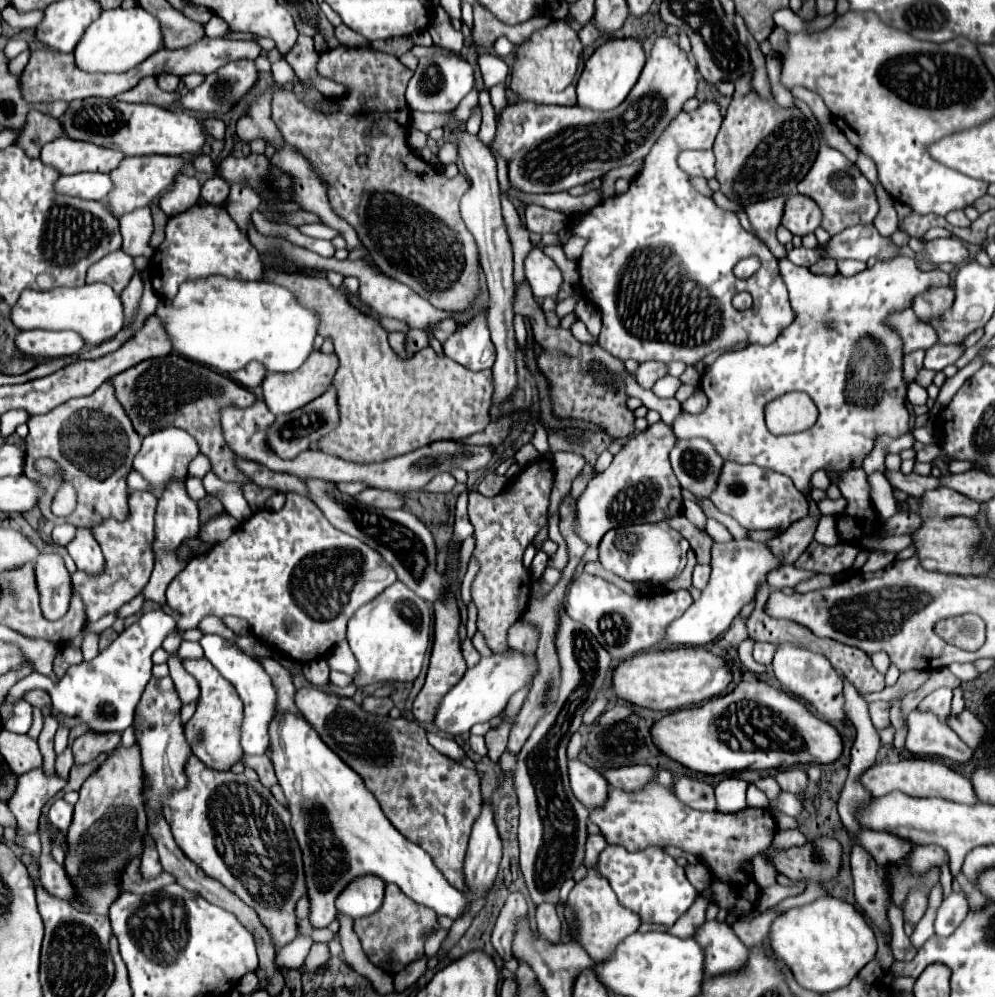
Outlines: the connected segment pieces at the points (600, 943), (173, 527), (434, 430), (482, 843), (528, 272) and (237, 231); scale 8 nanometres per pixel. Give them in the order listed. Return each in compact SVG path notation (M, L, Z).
M597 833L597 835L589 835L587 837L587 845L585 845L585 859L583 859L583 865L587 867L587 875L575 883L571 895L569 895L569 905L573 907L575 915L577 915L577 933L579 933L579 943L583 945L583 949L589 953L589 957L595 961L595 963L603 963L607 961L617 945L639 931L641 927L641 917L629 909L625 909L623 905L619 905L617 901L617 895L615 891L611 889L609 881L599 873L599 855L601 851L607 847L607 839Z
M185 485L163 491L155 513L153 553L175 551L187 537L199 533L199 507L189 499Z
M265 267L265 281L279 283L283 287L291 287L297 291L303 303L311 303L319 313L323 313L323 321L319 325L319 335L329 337L335 347L335 355L339 359L339 367L333 375L331 387L337 391L339 405L339 423L327 433L319 445L327 455L341 457L345 461L355 463L379 463L383 459L391 459L403 453L409 453L417 447L429 445L439 439L461 439L473 433L485 431L491 421L491 371L471 371L445 355L435 355L431 347L419 351L411 361L403 363L389 347L389 331L381 327L379 319L373 319L353 307L347 295L341 289L329 285L327 277L313 277L305 273L285 273L275 267Z
M483 803L479 817L473 823L469 837L469 849L465 855L465 875L471 887L471 901L485 897L487 889L493 885L499 863L503 857L503 839L499 835L495 813L491 803Z
M533 247L525 257L525 277L537 299L557 295L559 285L563 283L561 271L555 267L553 259L537 247Z
M193 205L185 213L169 219L167 237L149 261L149 275L155 293L161 299L173 299L179 293L179 285L193 279L225 275L229 279L261 281L259 275L263 275L263 261L249 237L223 207Z

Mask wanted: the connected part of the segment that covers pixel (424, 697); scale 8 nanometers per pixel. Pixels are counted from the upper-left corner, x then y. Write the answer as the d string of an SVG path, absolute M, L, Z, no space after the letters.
M449 589L447 593L453 595L451 603L435 603L435 639L433 639L433 651L431 651L431 663L429 663L429 671L427 671L427 681L423 685L423 689L419 691L419 695L413 701L413 717L419 723L431 723L431 715L435 711L435 703L439 703L439 699L465 675L467 667L465 667L465 659L461 655L461 647L459 647L459 635L457 635L457 627L459 627L459 607L457 607L457 595L453 593L453 589Z

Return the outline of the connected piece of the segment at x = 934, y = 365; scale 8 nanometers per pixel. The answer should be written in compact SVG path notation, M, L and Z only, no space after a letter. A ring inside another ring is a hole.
M933 345L931 349L927 349L925 369L943 371L947 365L953 365L961 357L961 353L963 351L959 347L937 347L937 345Z

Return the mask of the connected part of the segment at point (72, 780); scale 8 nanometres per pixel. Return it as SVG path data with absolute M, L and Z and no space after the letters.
M73 765L71 775L69 775L69 783L67 783L67 785L65 785L53 799L65 795L67 791L79 791L79 789L81 789L81 783L83 783L89 775L93 775L95 771L97 771L97 769L91 769L89 765Z

